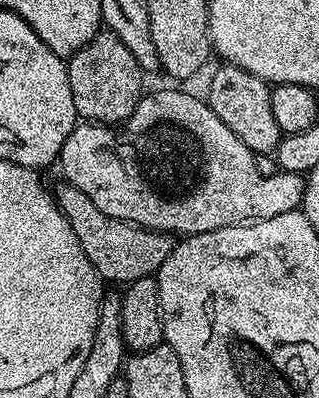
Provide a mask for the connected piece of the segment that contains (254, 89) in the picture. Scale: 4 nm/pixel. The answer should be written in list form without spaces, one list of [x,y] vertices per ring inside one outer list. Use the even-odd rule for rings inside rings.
[[[222,63],[221,69],[209,80],[209,96],[207,103],[219,122],[247,146],[253,153],[276,153],[283,133],[279,130],[279,122],[275,122],[275,114],[271,110],[271,86],[263,78],[255,78],[247,70],[235,64]]]

